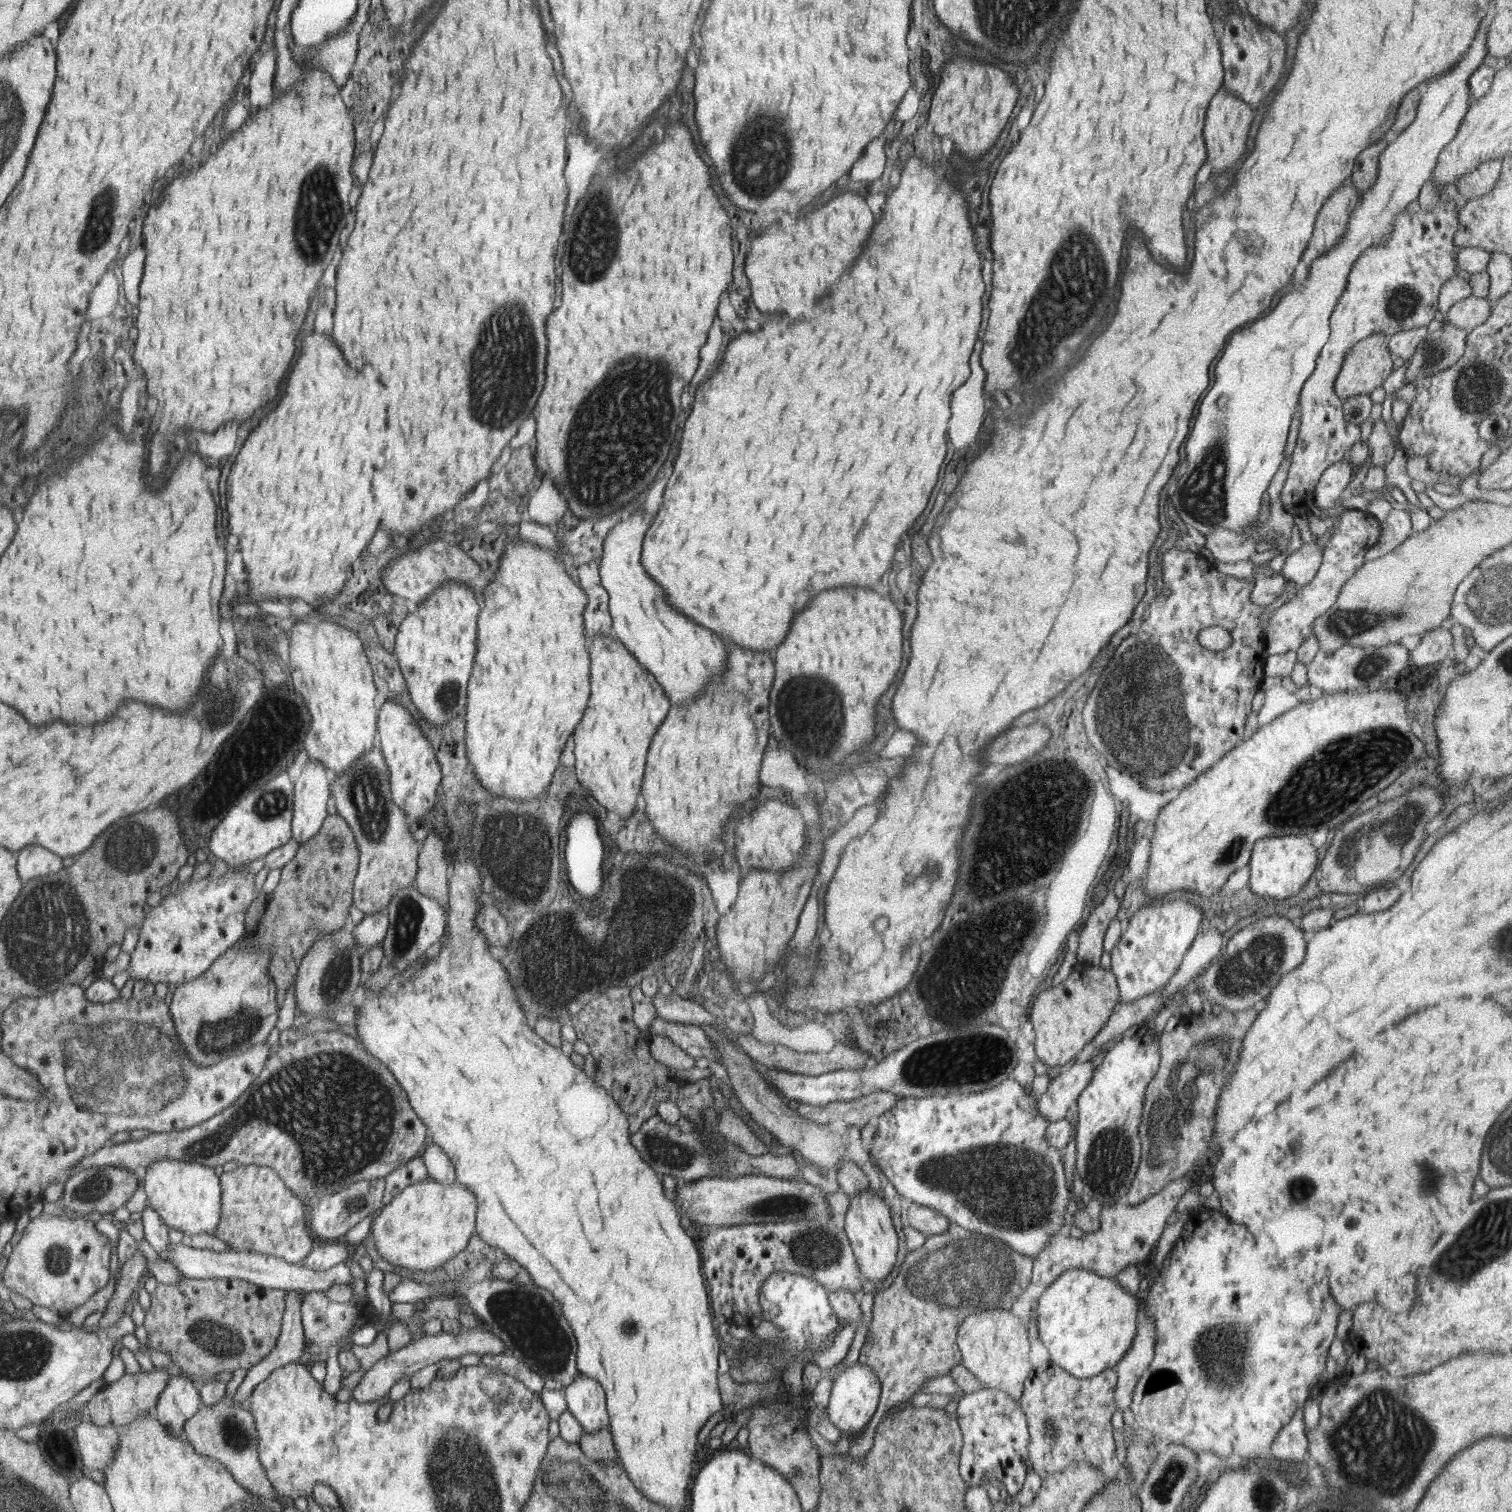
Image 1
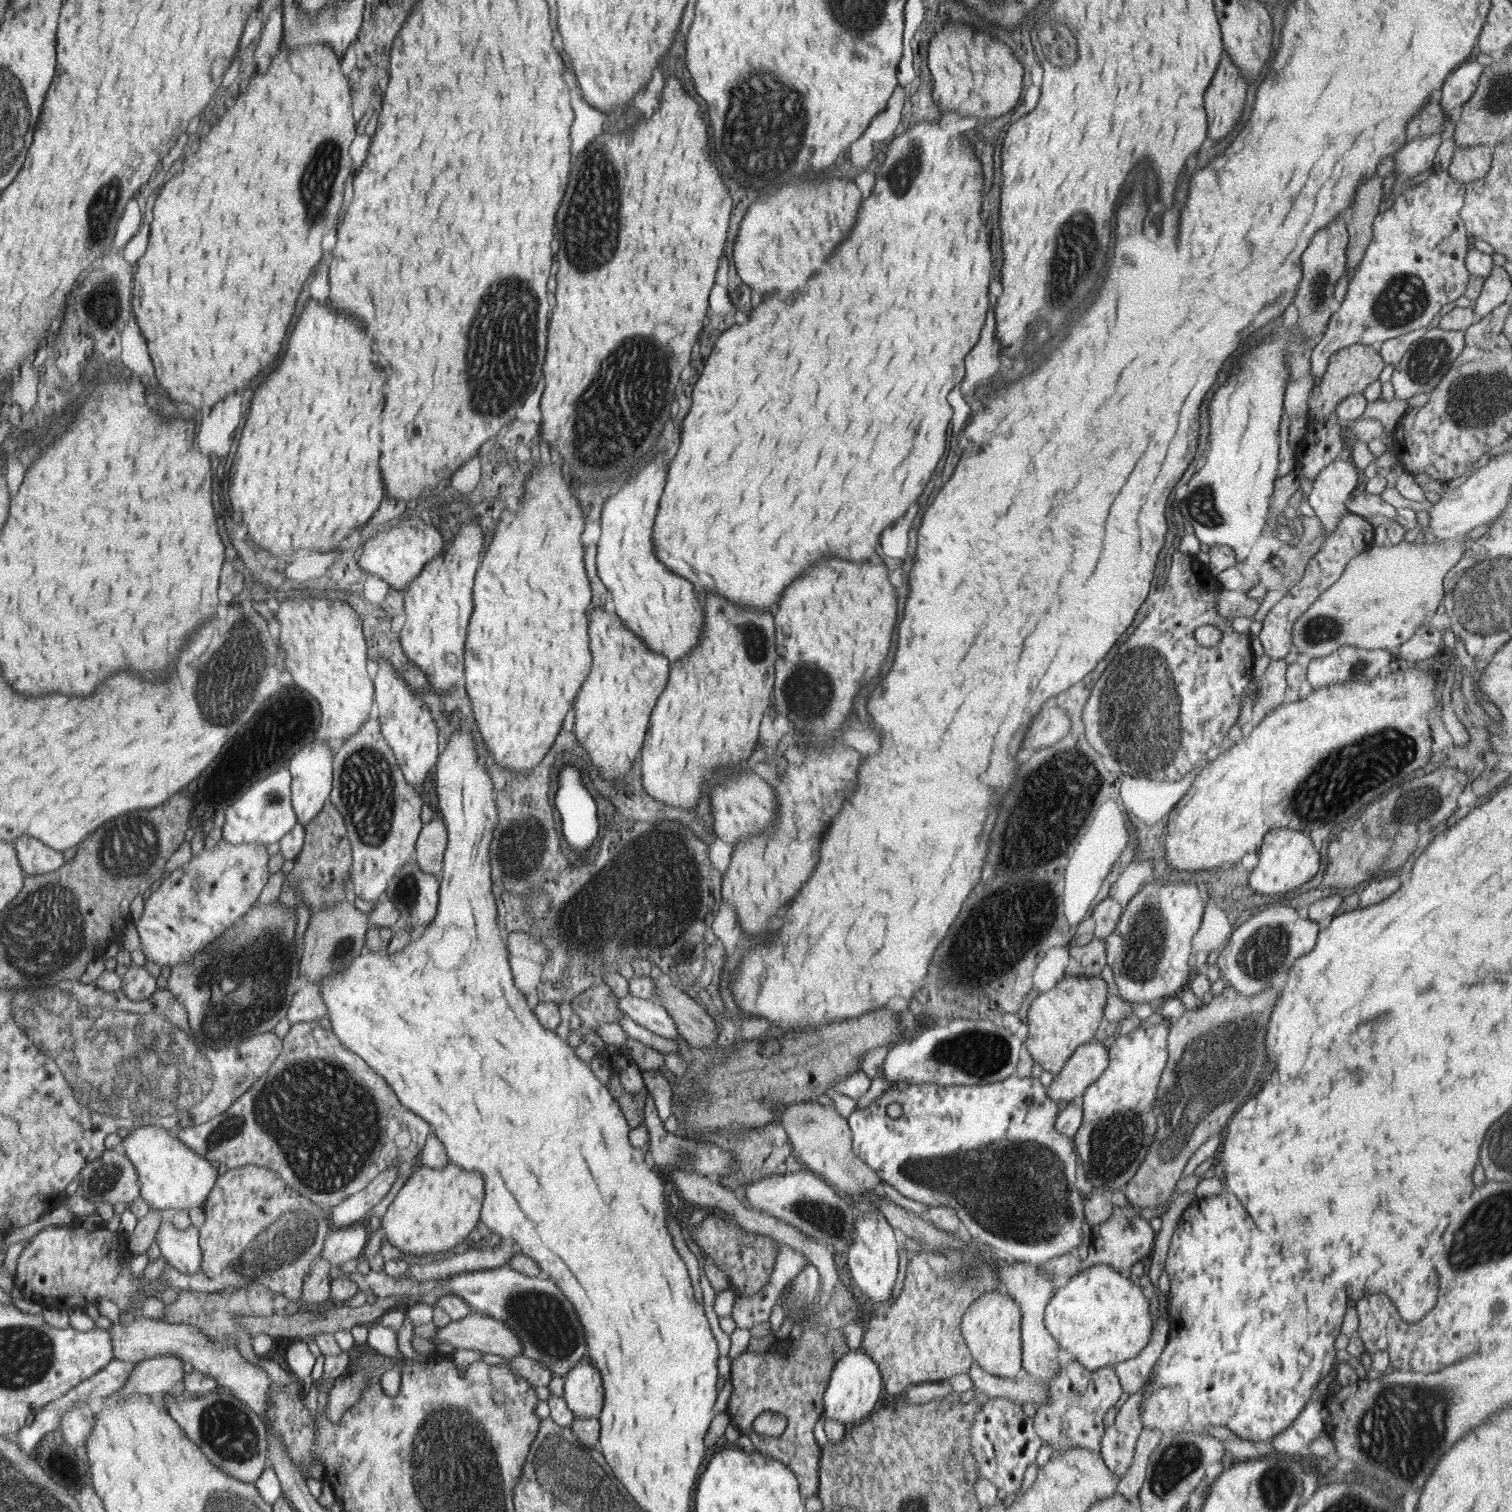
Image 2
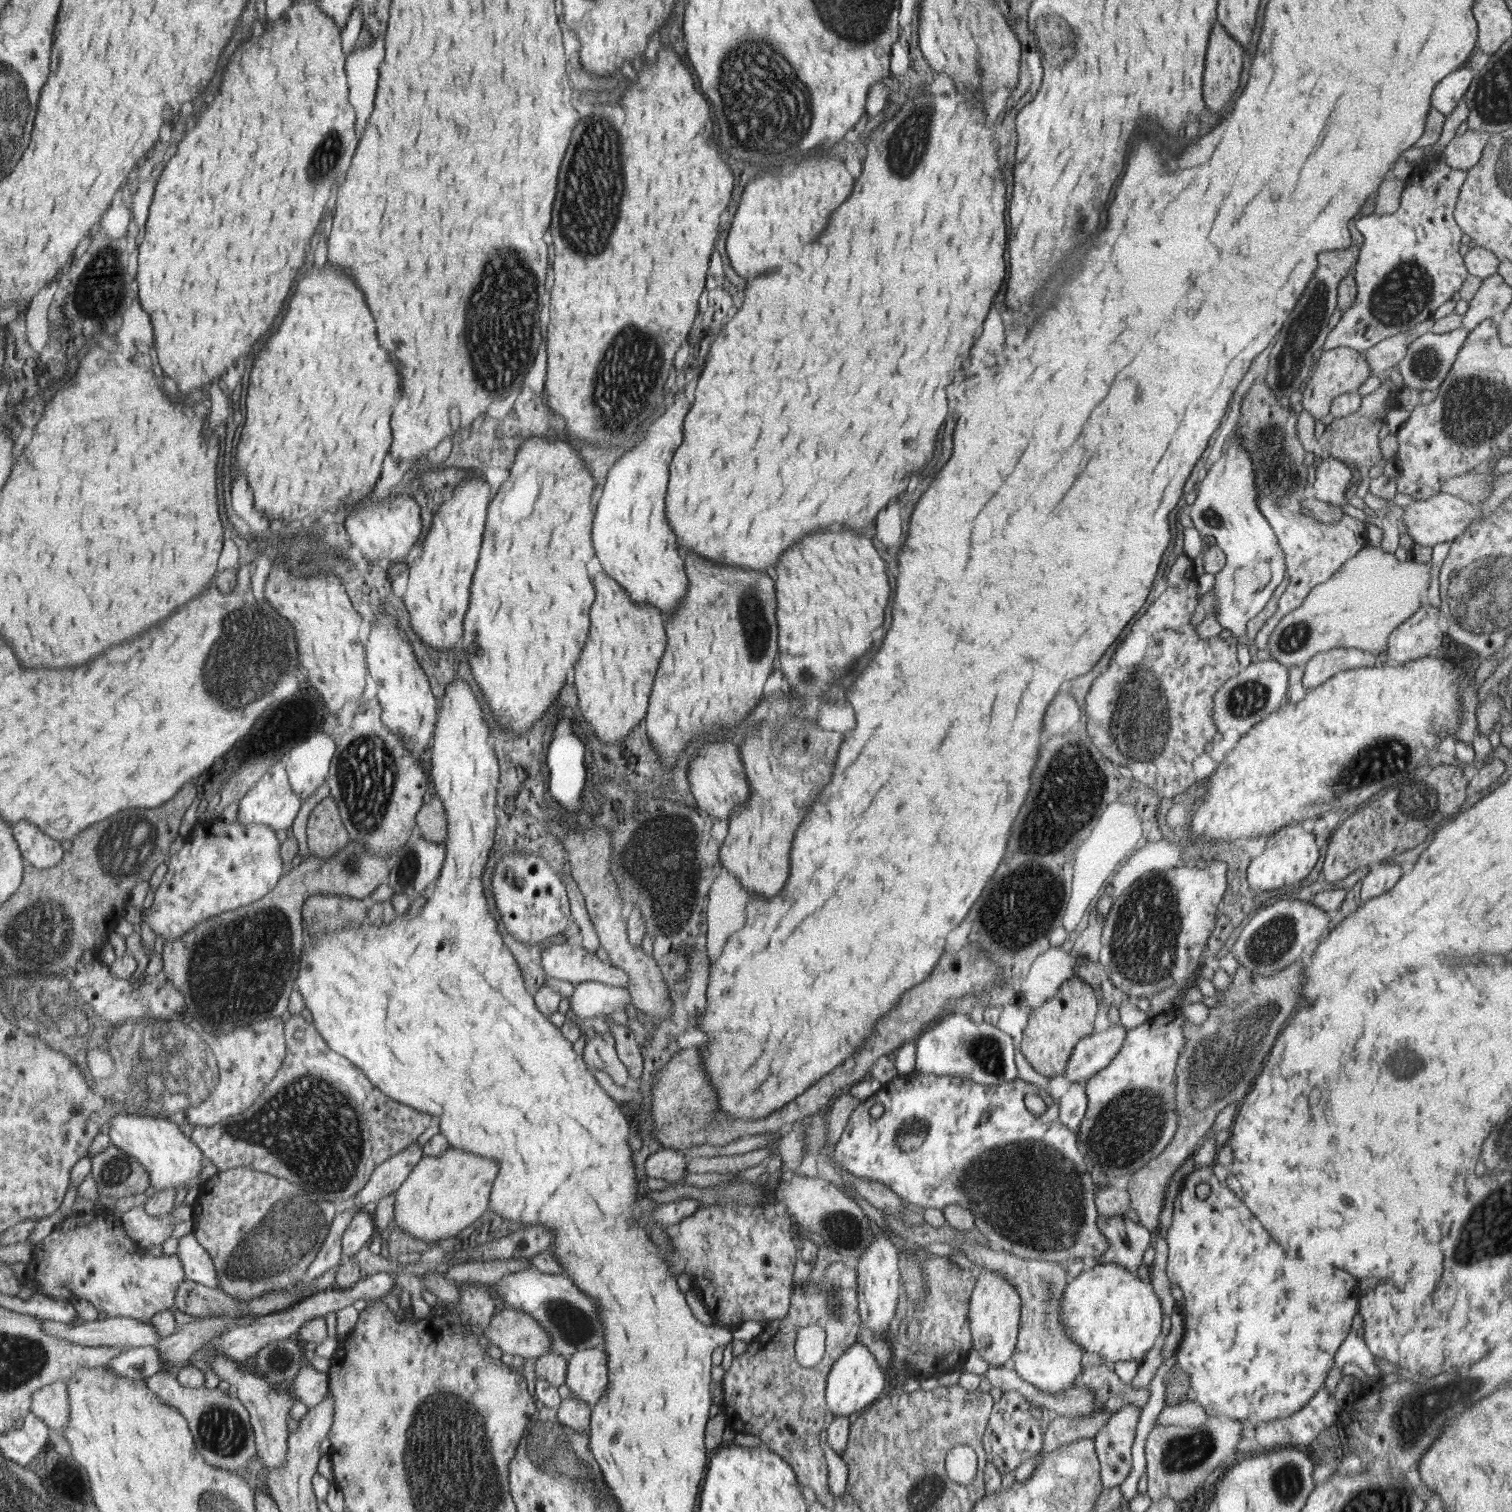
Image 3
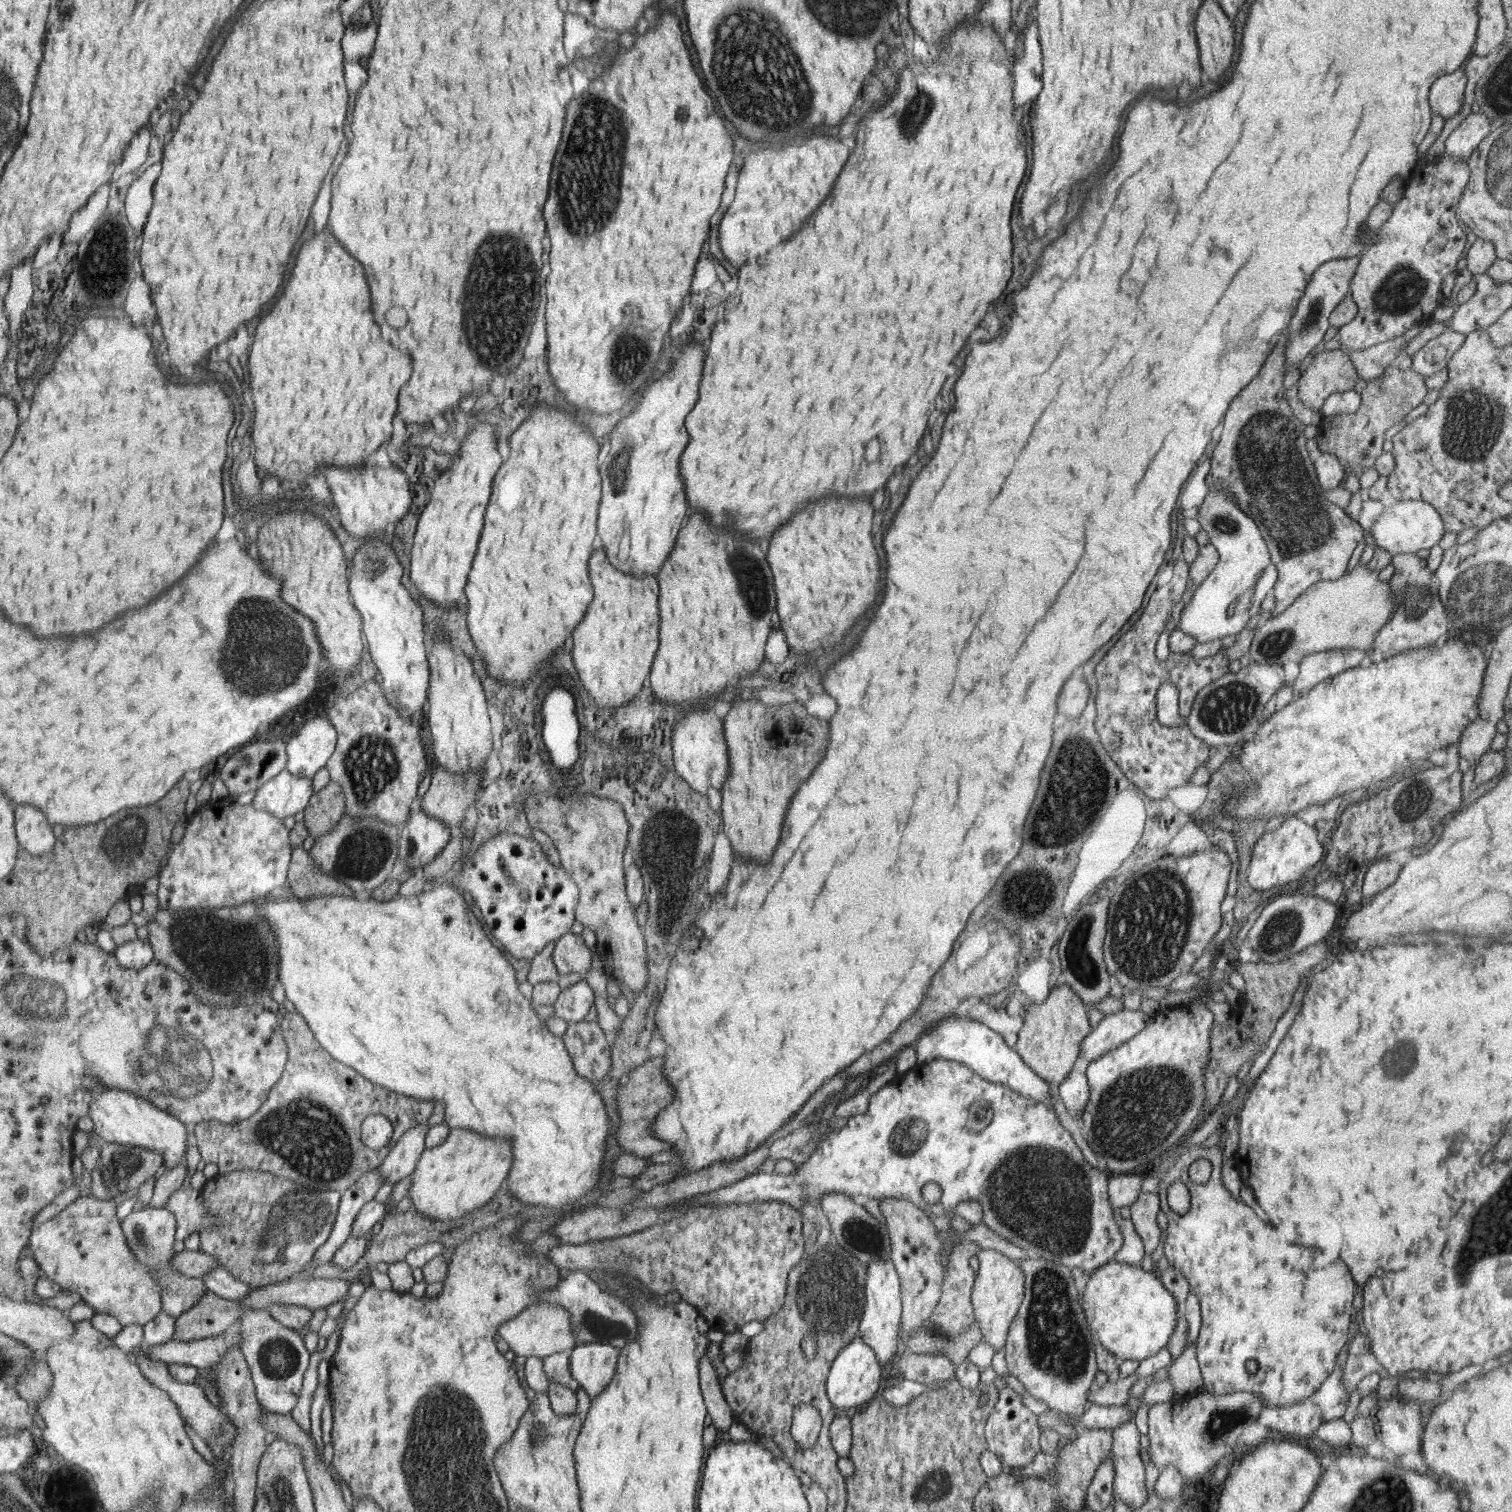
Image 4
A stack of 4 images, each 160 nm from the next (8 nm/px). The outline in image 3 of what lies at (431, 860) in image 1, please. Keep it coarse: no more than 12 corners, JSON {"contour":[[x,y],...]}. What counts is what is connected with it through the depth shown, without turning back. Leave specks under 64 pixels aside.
{"contour":[[435,796],[418,813],[420,833],[446,840],[446,810]]}

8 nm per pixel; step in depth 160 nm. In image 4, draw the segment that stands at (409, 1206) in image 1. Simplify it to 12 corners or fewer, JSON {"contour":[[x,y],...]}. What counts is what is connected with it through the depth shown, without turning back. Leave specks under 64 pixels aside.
{"contour":[[452,1128],[425,1149],[407,1194],[426,1219],[486,1206],[509,1138]]}

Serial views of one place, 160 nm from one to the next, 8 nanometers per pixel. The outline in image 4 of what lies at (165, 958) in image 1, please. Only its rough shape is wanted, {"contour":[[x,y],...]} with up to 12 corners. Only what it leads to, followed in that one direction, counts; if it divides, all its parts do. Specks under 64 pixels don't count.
{"contour":[[198,806],[159,872],[164,910],[232,907],[286,884],[282,818]]}

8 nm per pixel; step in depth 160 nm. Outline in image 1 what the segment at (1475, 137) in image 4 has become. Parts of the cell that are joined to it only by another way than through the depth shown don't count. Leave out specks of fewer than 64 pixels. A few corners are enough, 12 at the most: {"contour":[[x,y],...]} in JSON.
{"contour":[[1501,159],[1483,162],[1456,182],[1463,200],[1490,192]]}

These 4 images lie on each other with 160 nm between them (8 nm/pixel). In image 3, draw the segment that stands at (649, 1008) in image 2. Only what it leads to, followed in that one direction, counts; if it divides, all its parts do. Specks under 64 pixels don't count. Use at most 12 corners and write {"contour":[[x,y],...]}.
{"contour":[[578,984],[570,1001],[586,1020],[633,1003],[627,989]]}

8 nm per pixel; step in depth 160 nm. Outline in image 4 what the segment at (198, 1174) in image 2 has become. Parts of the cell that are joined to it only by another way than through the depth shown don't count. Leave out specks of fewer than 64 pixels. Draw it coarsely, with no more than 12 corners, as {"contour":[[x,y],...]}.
{"contour":[[116,1086],[88,1116],[102,1142],[185,1158],[186,1126],[140,1093]]}

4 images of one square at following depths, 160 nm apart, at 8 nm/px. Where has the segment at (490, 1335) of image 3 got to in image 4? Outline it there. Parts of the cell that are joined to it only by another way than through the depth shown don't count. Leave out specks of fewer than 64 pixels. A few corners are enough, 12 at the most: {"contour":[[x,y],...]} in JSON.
{"contour":[[532,1304],[500,1326],[510,1355],[543,1360],[578,1346],[568,1311]]}

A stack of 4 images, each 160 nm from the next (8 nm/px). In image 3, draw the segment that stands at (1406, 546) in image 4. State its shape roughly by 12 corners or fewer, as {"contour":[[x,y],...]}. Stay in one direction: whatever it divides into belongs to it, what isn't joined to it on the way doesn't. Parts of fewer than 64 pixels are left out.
{"contour":[[1438,493],[1403,507],[1414,544],[1460,536],[1482,502]]}

